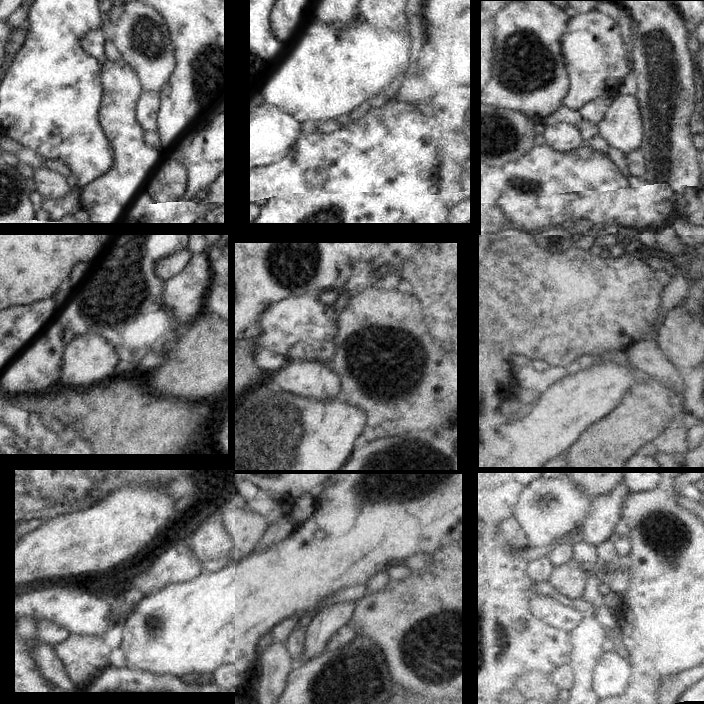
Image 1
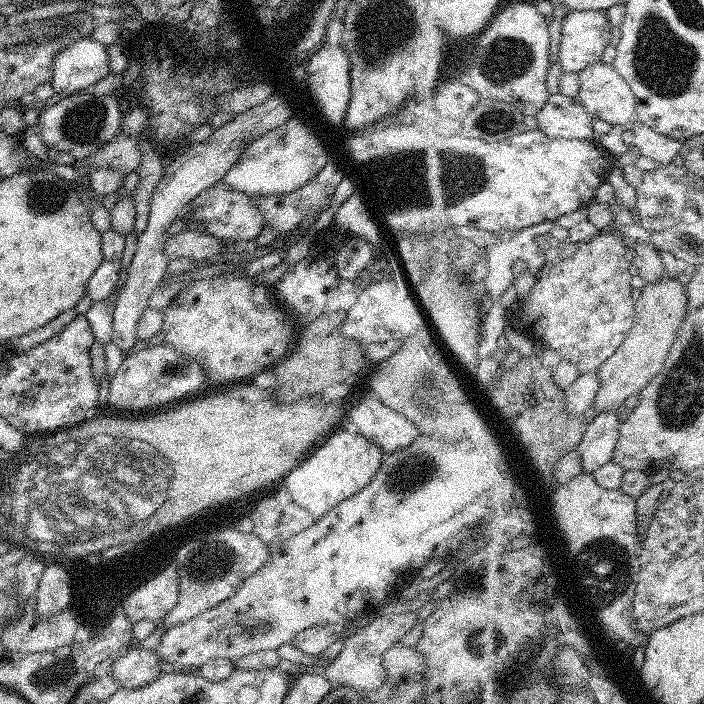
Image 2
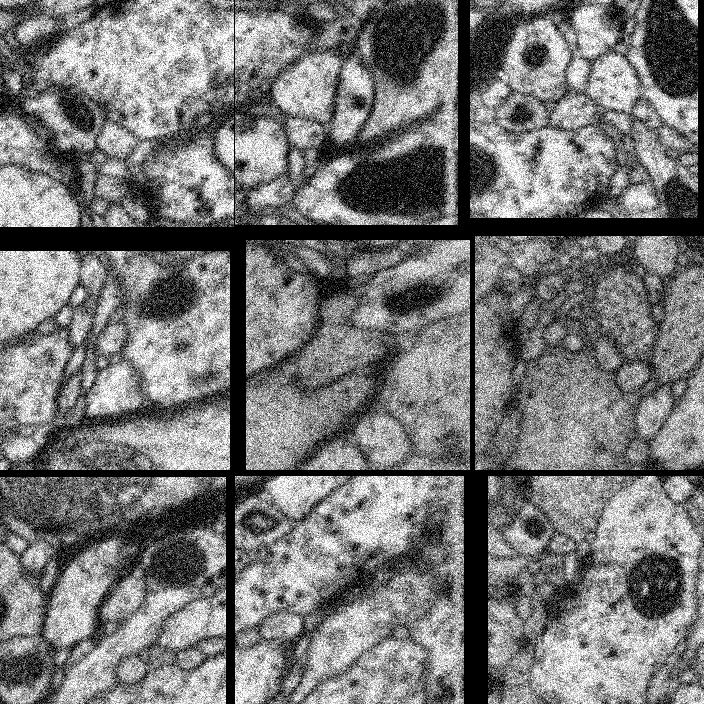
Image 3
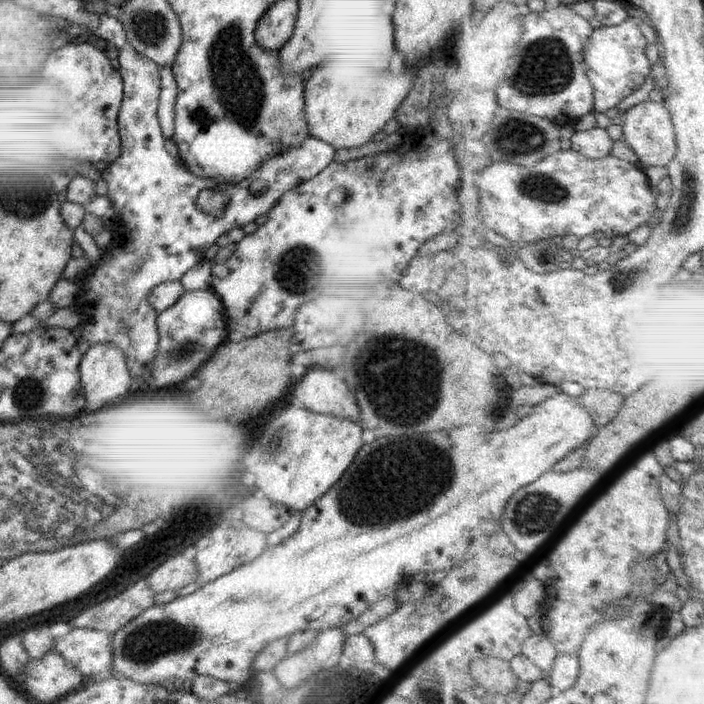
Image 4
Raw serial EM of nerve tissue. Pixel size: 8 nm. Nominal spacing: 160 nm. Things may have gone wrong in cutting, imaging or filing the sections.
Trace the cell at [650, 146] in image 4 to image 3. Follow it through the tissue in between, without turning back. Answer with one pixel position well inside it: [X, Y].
[614, 83]

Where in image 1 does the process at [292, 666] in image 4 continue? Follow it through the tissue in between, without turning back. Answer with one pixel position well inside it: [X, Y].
[330, 619]

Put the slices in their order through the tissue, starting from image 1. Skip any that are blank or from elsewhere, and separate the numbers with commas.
1, 4, 2, 3

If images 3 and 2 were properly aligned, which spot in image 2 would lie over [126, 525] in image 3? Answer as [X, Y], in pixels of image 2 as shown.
[151, 531]

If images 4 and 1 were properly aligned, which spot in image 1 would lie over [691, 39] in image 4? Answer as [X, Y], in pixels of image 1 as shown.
[666, 27]

